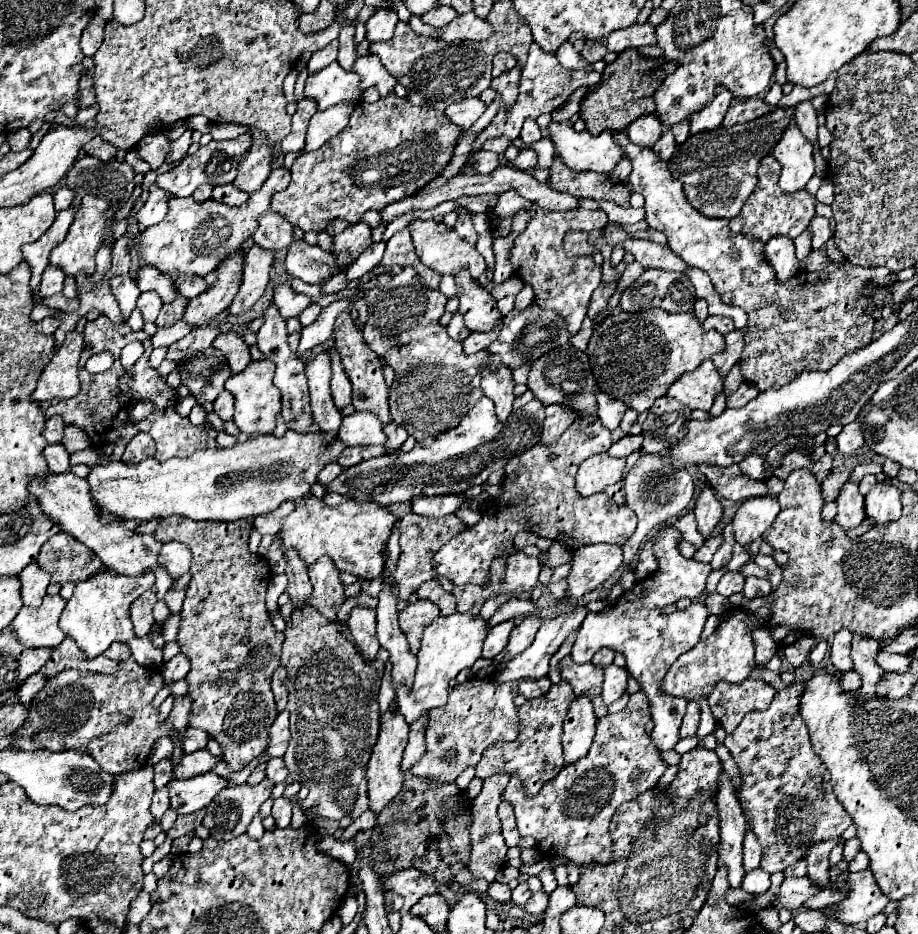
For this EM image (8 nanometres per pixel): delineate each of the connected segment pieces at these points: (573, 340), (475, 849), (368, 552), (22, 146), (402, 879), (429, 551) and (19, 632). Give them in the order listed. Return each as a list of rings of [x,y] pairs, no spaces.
[[[585,317],[580,330],[578,331],[576,335],[572,336],[569,339],[569,343],[573,345],[574,347],[585,352],[589,339],[592,336],[593,330],[594,330],[593,321],[591,321],[589,317]]]
[[[496,774],[484,780],[482,792],[474,798],[472,802],[472,826],[470,826],[470,860],[468,860],[468,870],[472,872],[474,878],[484,878],[486,882],[494,882],[496,872],[504,864],[506,856],[506,844],[502,838],[500,830],[500,818],[496,814],[500,800],[500,794],[504,790],[504,784],[508,784],[508,774]]]
[[[329,493],[321,500],[306,496],[296,502],[292,514],[282,518],[278,538],[282,540],[282,552],[296,550],[306,566],[328,556],[342,572],[350,572],[358,578],[378,578],[384,570],[384,548],[396,520],[392,512],[374,502],[356,502],[337,493]]]
[[[20,128],[20,130],[16,130],[16,132],[12,132],[12,134],[6,136],[12,152],[22,152],[22,150],[26,150],[28,144],[30,144],[30,138],[32,138],[32,132],[30,132],[28,128]]]
[[[408,868],[408,870],[400,870],[398,874],[388,878],[388,888],[396,894],[400,894],[404,898],[404,906],[400,910],[400,914],[406,914],[422,896],[426,894],[436,894],[438,888],[434,884],[434,876]]]
[[[410,512],[400,520],[400,548],[402,548],[402,552],[398,558],[396,572],[394,572],[394,582],[398,584],[398,598],[400,600],[408,600],[408,596],[412,592],[416,592],[416,588],[422,582],[436,578],[436,570],[432,568],[432,556],[448,540],[452,540],[452,536],[460,534],[462,530],[466,530],[466,524],[462,520],[458,520],[454,514],[432,520],[432,518],[424,518],[424,516]]]
[[[44,596],[38,608],[22,608],[12,620],[12,632],[24,648],[54,648],[64,640],[58,618],[64,610],[60,596]]]

